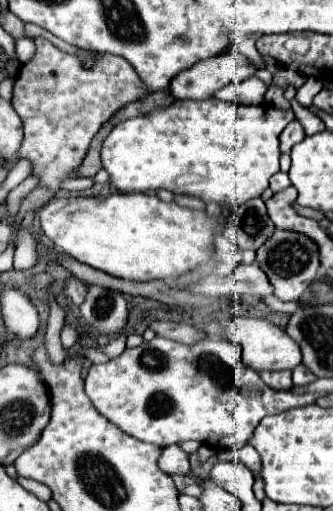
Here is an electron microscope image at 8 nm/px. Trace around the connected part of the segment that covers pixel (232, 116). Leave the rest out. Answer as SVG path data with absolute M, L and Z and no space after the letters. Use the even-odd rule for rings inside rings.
M217 98L175 100L167 108L157 108L145 116L117 124L103 142L101 162L109 174L109 186L117 192L169 190L171 194L185 194L205 204L215 202L221 208L235 210L261 196L269 186L269 178L279 172L279 134L293 120L293 110L279 110L269 104L239 106Z

